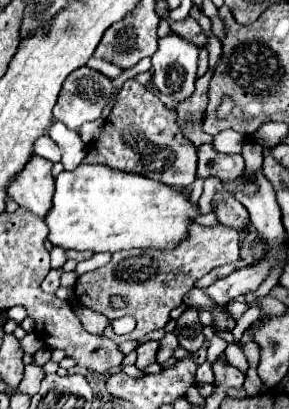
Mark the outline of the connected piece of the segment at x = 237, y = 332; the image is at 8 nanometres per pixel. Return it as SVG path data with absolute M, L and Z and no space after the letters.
M250 306L243 316L237 320L236 327L232 330L234 335L234 344L239 345L238 341L243 336L245 330L259 318L260 313L261 311L258 306Z

